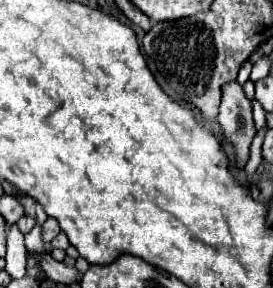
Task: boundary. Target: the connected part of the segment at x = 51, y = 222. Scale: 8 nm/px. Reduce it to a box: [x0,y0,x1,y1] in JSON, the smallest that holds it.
[42,218,60,242]

